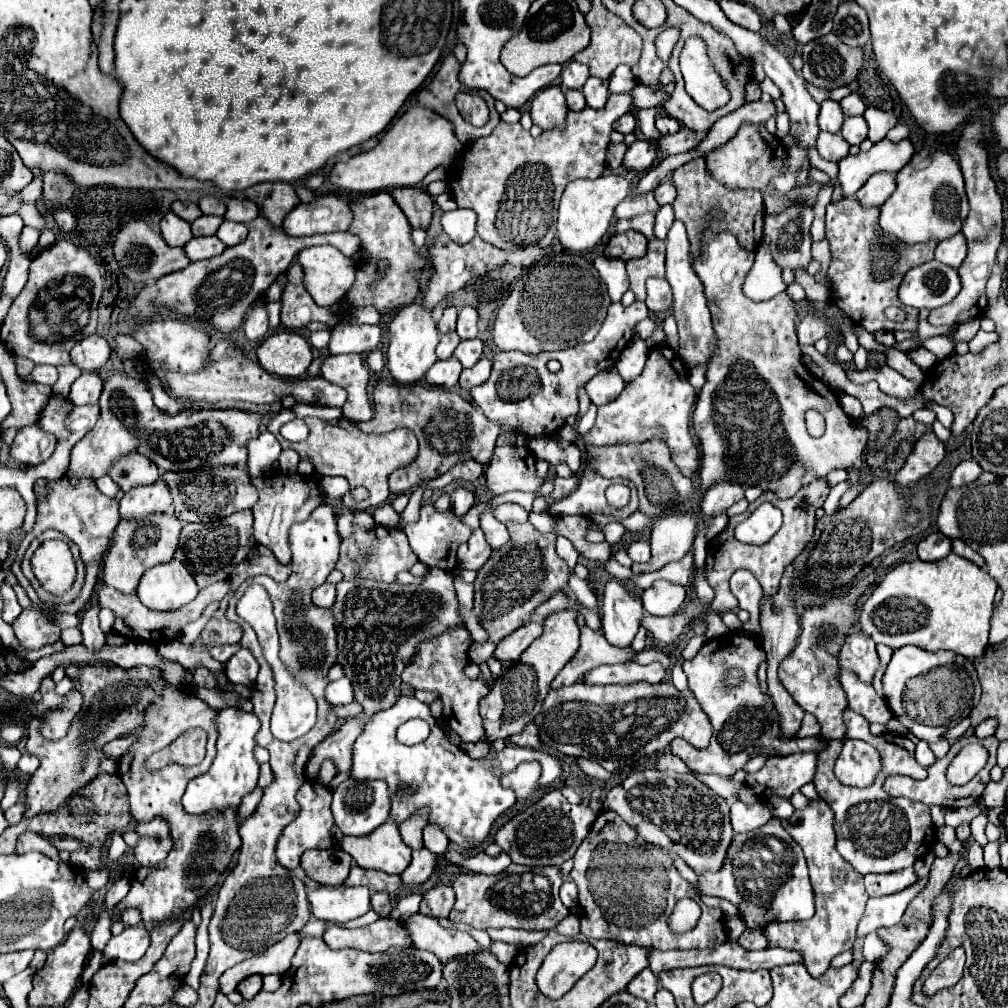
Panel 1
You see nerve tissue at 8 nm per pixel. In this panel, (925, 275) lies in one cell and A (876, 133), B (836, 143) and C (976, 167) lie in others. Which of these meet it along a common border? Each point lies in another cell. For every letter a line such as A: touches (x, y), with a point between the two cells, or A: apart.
A: apart
B: apart
C: touches (955, 296)

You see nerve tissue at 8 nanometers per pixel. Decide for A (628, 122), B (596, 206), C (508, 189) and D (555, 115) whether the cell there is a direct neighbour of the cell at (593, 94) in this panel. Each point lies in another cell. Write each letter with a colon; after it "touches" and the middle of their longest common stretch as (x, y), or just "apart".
A: apart
B: apart
C: touches (599, 108)
D: apart

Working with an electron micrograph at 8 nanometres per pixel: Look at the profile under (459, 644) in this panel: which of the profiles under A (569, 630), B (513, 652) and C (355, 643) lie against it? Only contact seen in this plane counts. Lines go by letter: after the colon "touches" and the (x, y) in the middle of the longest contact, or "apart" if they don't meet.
A: touches (479, 712)
B: apart
C: touches (420, 643)

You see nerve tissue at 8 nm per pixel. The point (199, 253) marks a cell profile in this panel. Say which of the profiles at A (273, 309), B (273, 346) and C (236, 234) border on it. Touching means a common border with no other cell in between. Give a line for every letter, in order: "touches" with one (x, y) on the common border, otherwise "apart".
A: apart
B: apart
C: touches (221, 240)

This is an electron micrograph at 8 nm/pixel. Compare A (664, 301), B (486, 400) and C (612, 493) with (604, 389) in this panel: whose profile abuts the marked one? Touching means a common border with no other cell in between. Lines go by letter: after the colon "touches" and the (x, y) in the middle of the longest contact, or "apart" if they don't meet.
A: apart
B: touches (598, 373)
C: apart

